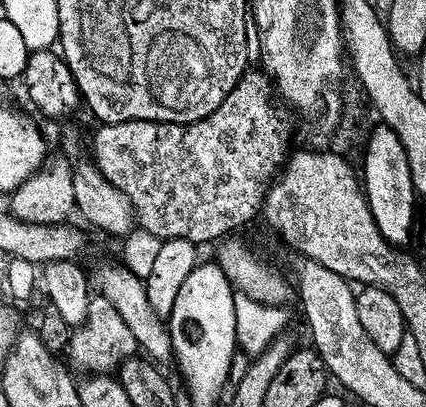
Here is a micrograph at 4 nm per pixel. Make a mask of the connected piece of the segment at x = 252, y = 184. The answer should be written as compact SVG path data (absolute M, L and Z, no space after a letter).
M247 68L240 76L238 83L232 88L232 92L228 92L228 96L224 96L220 108L216 108L216 112L212 112L208 116L204 116L195 122L183 124L180 122L128 120L127 122L107 122L99 125L97 127L99 130L94 134L93 162L98 166L99 172L102 173L115 188L119 189L130 202L133 207L133 221L137 223L141 229L147 230L152 233L153 236L163 240L168 238L183 238L192 244L214 241L214 243L217 243L219 240L225 239L231 232L237 231L234 230L237 226L246 226L254 217L259 217L262 203L266 200L266 191L279 171L283 169L284 163L291 153L289 118L291 115L287 113L277 101L274 101L275 103L270 102L270 94L272 98L271 79L267 77L261 69L255 68L254 70L254 68Z

